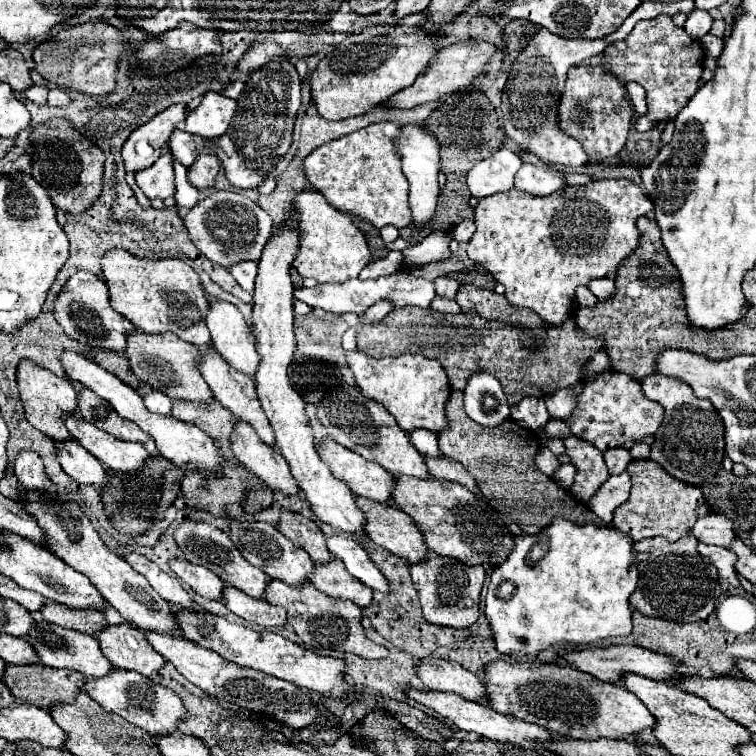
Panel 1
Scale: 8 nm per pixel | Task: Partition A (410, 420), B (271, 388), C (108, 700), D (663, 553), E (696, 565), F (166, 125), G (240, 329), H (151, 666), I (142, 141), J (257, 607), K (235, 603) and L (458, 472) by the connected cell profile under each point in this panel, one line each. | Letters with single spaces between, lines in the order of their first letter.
A
B
C
D E
F I
G
H
J K
L

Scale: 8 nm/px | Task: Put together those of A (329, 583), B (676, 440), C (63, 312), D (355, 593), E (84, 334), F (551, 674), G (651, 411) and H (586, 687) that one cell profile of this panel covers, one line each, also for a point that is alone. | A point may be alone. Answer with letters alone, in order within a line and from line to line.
A D
B
C E
F H
G

